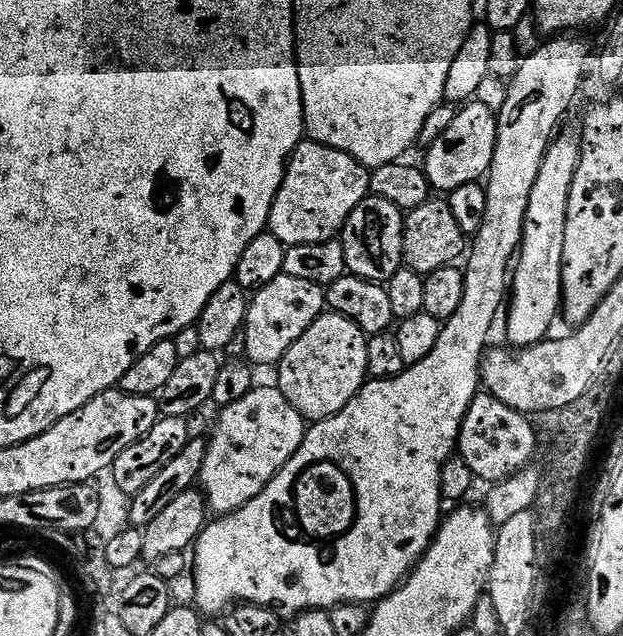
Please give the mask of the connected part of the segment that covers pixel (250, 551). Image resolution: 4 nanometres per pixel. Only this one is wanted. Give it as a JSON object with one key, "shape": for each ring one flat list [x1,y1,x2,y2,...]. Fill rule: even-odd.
{"shape":[[555,36,544,41,537,48,537,52,533,52,531,56,518,63,518,66,520,65,519,71,516,72,515,79,510,79,505,104,497,111,499,119,497,148,493,156,489,177,485,182,488,210,485,212,484,222,481,224,478,234,474,235,473,241,470,243,469,257,466,259,468,262,467,266,465,265,465,296,461,296,461,308,457,308,457,312,453,312,453,316,446,319,437,345,433,347,433,352,429,352,429,356,425,356,425,360,406,367,399,375,364,382,363,387,357,392,357,396,353,396,353,400,349,400,349,404,345,404,345,408,341,408,341,412,337,412,332,418,314,423,308,429,307,434,303,437,301,448,297,448,297,452,283,465,281,472,277,472,277,476,273,476,273,480,263,489,261,496,249,500,249,504,245,504,239,510,234,510,231,514,224,514,208,521,207,525,203,527,193,547,193,572,195,568,196,603,194,602,194,605,204,615,219,616,215,615,219,613,222,615,224,611,236,604,269,606,284,615,291,614,290,616,298,616,305,610,330,612,335,606,347,603,378,604,388,598,394,590,399,589,407,575,415,569,423,553,431,547,431,542,435,539,435,534,441,525,439,509,445,506,441,482,443,465,456,453,463,421,476,394,481,390,481,367,484,355,489,350,487,337,490,336,491,329,495,326,495,317,498,314,500,317,505,306,505,299,509,294,509,275,513,270,513,259,518,255,519,246,523,242,523,225,529,208,529,192,533,192,533,184,541,172,541,164,547,147,551,145,551,139,560,129,559,121,566,116,567,109,574,104,575,97,579,94,579,85,583,82,583,73,587,70,587,46,579,38,582,37]]}

